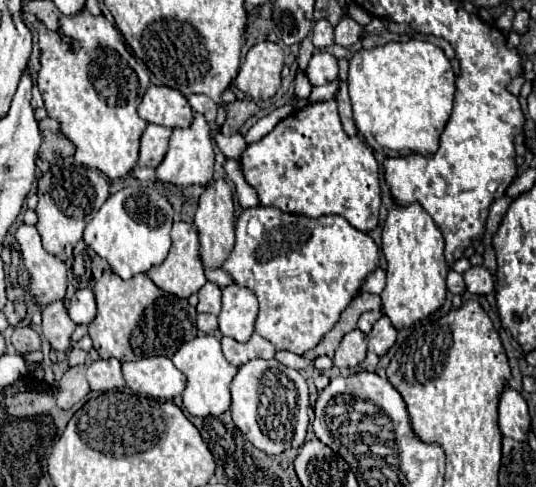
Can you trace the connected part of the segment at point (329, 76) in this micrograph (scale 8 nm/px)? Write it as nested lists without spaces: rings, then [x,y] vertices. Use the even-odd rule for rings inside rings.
[[[317,51],[313,55],[313,59],[309,61],[309,67],[305,73],[307,73],[311,85],[323,85],[325,81],[333,81],[339,75],[337,57],[327,51]]]

